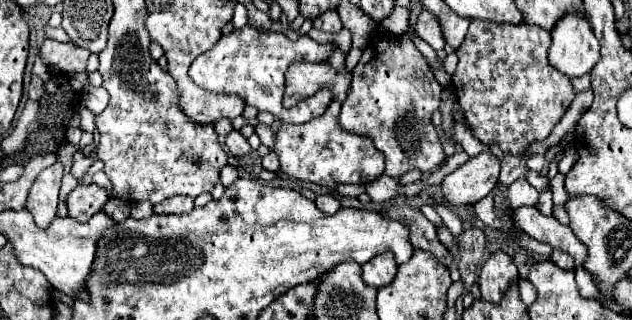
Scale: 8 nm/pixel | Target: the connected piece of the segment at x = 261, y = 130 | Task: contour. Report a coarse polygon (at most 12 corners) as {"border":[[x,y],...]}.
{"border":[[259,125],[255,133],[261,143],[275,149],[275,133],[269,127]]}

